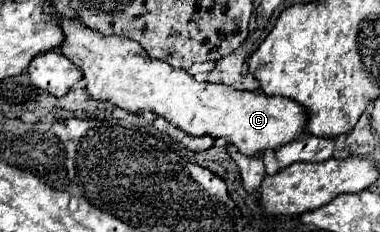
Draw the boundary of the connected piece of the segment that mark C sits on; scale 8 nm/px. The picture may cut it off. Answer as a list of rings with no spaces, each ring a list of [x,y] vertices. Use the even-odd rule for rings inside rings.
[[[60,17],[64,43],[60,51],[82,69],[86,93],[96,101],[112,101],[130,113],[148,109],[188,135],[210,135],[228,139],[238,153],[254,157],[264,151],[276,151],[286,143],[306,135],[308,115],[302,105],[292,99],[268,97],[252,91],[240,91],[230,85],[198,83],[188,71],[178,71],[164,61],[154,61],[146,51],[126,37],[94,33],[78,19]]]

